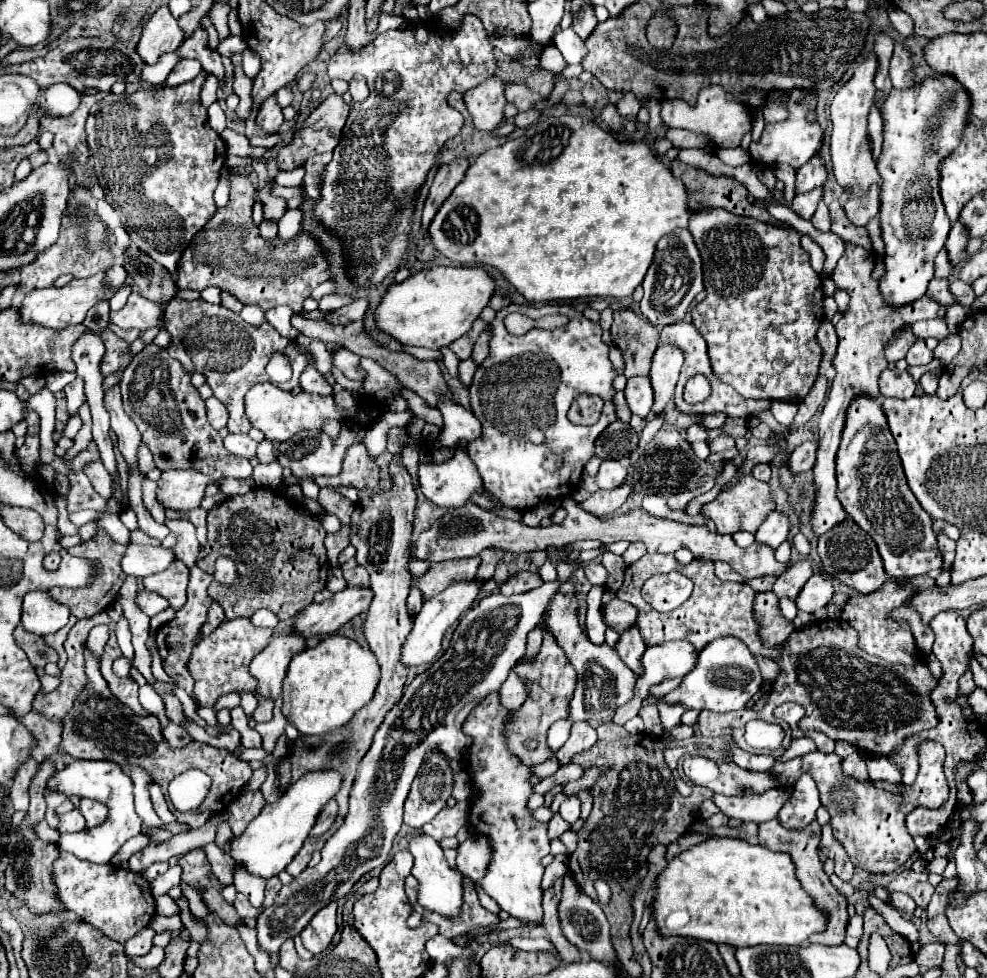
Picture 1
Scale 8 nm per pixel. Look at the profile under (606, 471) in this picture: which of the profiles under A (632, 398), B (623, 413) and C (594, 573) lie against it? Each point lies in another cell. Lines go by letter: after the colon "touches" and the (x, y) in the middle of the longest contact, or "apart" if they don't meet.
A: apart
B: apart
C: apart

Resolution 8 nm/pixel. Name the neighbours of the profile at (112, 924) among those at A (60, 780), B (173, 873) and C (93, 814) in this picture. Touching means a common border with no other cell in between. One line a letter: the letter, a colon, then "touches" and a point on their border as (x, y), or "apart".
A: touches (83, 858)
B: touches (150, 890)
C: apart

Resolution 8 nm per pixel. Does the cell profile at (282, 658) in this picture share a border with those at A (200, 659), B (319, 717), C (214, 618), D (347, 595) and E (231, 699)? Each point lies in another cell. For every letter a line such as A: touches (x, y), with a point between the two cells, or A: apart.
A: touches (250, 663)
B: touches (287, 669)
C: apart
D: touches (299, 634)
E: apart

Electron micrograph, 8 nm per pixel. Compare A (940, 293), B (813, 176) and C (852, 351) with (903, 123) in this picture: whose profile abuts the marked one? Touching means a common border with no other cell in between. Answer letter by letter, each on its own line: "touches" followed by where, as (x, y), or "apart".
A: touches (928, 284)
B: apart
C: touches (893, 307)

